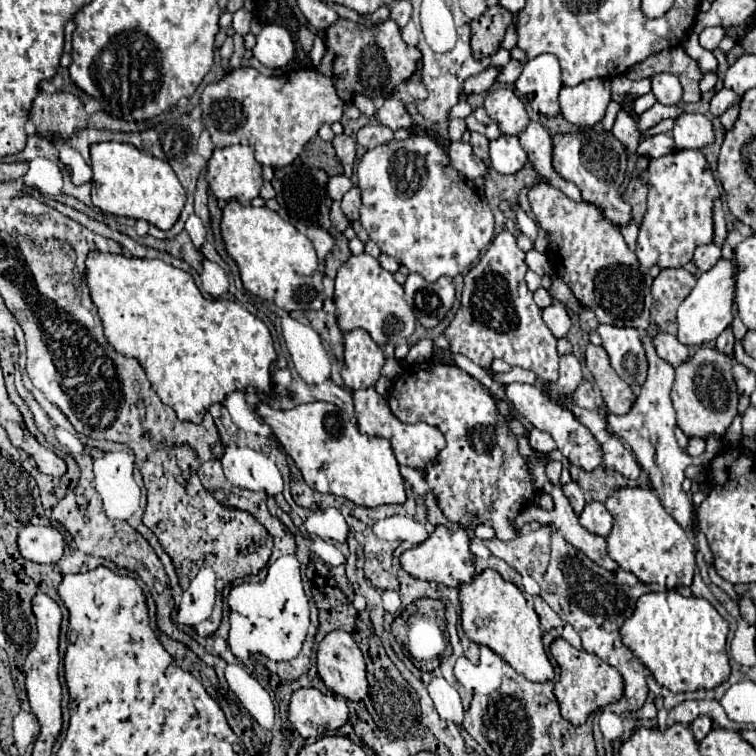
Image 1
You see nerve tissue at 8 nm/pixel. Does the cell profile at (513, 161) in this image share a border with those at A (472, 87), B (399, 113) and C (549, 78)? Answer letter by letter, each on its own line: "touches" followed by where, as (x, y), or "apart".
A: apart
B: apart
C: apart

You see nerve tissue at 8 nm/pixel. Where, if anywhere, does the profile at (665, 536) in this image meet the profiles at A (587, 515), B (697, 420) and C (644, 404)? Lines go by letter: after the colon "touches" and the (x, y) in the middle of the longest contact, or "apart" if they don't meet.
A: touches (612, 518)
B: apart
C: touches (669, 512)

